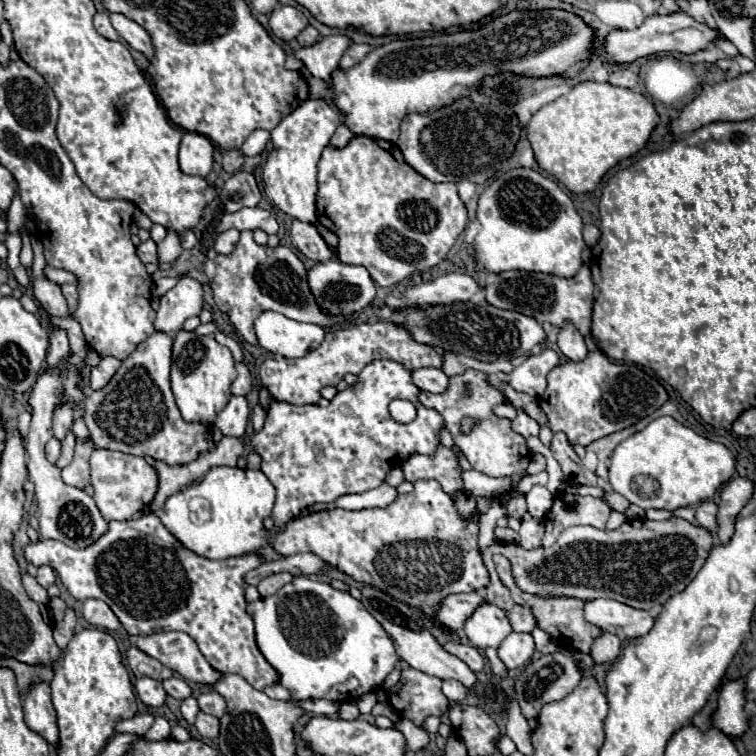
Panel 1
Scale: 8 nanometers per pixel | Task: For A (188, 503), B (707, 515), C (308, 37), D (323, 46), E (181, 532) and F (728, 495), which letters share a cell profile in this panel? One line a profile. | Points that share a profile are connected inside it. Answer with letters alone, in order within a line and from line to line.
A E
B
C
D
F

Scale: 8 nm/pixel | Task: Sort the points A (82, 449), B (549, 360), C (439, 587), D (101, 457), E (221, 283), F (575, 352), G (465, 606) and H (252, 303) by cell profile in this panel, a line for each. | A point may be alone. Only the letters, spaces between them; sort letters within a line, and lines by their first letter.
A
B
C
D
E H
F
G

